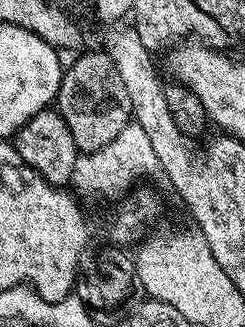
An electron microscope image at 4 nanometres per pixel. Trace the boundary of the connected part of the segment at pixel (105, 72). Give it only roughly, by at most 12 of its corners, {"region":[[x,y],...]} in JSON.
{"region":[[111,54],[66,66],[57,108],[80,154],[101,151],[133,110]]}

